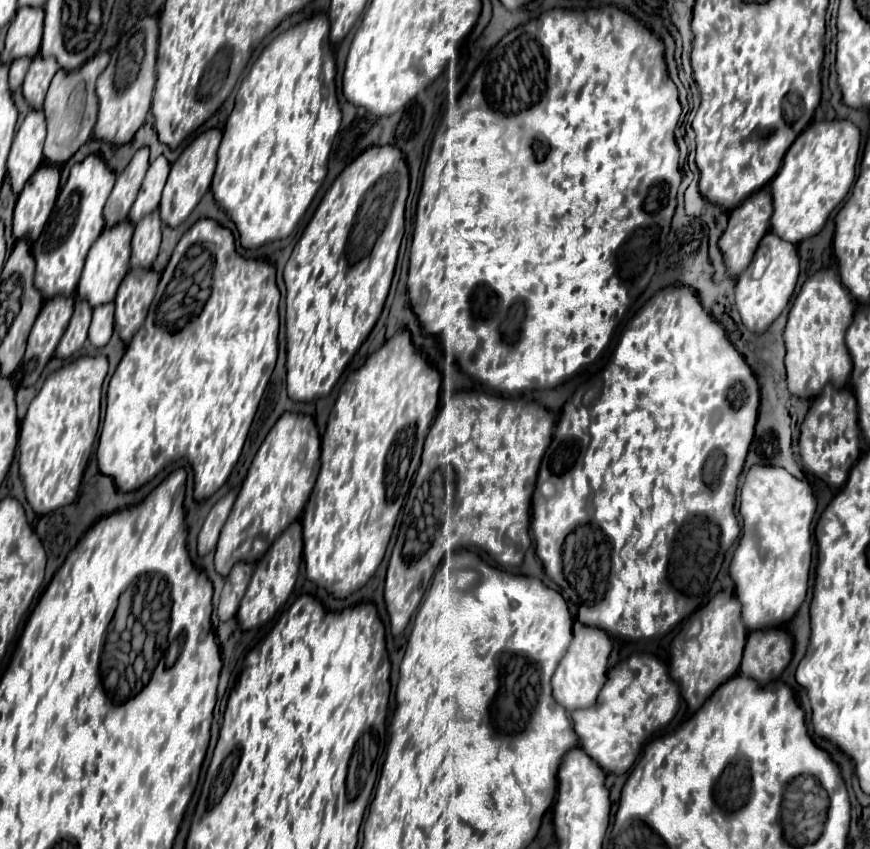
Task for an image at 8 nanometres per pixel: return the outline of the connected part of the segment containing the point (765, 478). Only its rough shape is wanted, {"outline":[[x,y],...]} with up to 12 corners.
{"outline":[[782,467],[740,489],[730,577],[748,631],[808,593],[816,497]]}

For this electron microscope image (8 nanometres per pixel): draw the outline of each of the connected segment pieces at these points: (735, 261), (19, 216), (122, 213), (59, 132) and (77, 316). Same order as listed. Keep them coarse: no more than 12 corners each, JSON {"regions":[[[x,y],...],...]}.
{"regions":[[[764,189],[730,211],[718,241],[730,277],[742,275],[770,231]],[[42,165],[14,209],[14,237],[38,239],[60,189]],[[148,149],[132,157],[104,207],[108,229],[128,219],[146,171]],[[100,51],[48,89],[44,155],[64,165],[92,137]],[[76,301],[70,325],[58,345],[58,359],[84,347],[92,307]]]}

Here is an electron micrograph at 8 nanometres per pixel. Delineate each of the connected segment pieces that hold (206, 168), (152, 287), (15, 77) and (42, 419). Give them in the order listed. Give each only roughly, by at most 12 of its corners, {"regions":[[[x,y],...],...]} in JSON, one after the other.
{"regions":[[[202,133],[172,165],[160,217],[182,225],[210,189],[222,135]],[[130,269],[116,295],[116,331],[130,343],[158,275]],[[18,59],[10,65],[10,89],[22,87],[30,61]],[[106,357],[52,373],[18,461],[36,515],[70,505],[100,425]]]}

